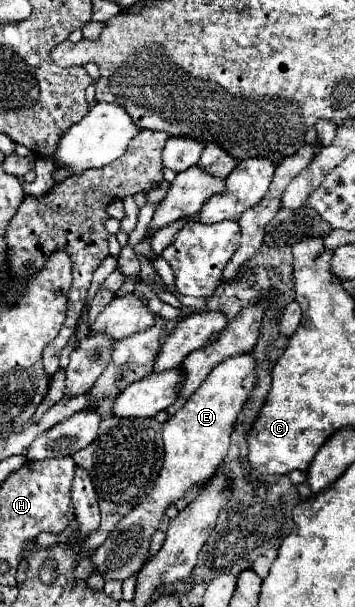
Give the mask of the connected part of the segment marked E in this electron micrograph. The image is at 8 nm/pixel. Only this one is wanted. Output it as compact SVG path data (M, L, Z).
M251 353L235 355L233 359L225 359L213 369L213 375L205 379L205 383L187 399L185 407L181 407L173 417L163 423L163 443L165 443L165 461L159 473L159 479L153 485L153 491L137 505L121 523L109 539L91 553L93 571L103 575L105 581L125 581L135 575L143 567L143 557L149 553L151 535L159 529L165 511L171 503L177 503L185 497L187 491L199 489L205 485L223 463L229 449L229 435L233 431L235 419L247 401L251 389L255 385L255 361Z

